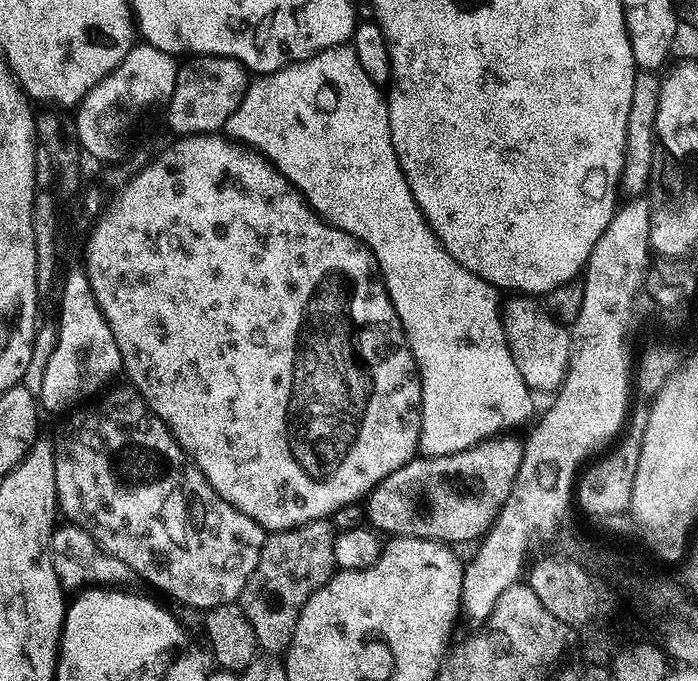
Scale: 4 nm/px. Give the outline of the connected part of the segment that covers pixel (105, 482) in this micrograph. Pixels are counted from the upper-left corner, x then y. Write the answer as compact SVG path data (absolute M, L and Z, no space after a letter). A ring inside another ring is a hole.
M131 386L115 388L105 391L95 402L73 411L67 417L69 420L65 422L60 437L55 437L56 498L63 519L65 516L68 519L65 521L71 522L77 528L88 531L100 544L101 548L114 558L122 558L122 562L126 562L129 573L136 575L137 572L146 583L153 584L158 591L165 592L166 595L173 596L174 599L181 600L182 603L189 604L192 608L207 610L218 607L220 604L231 604L239 601L242 586L246 586L246 578L250 578L250 574L260 557L260 551L266 539L265 529L261 528L257 520L252 520L246 514L242 514L242 510L238 510L233 504L223 500L212 489L208 479L201 474L200 467L184 453L180 443L172 437L171 430L156 417L150 410L148 403L143 400L135 388Z

